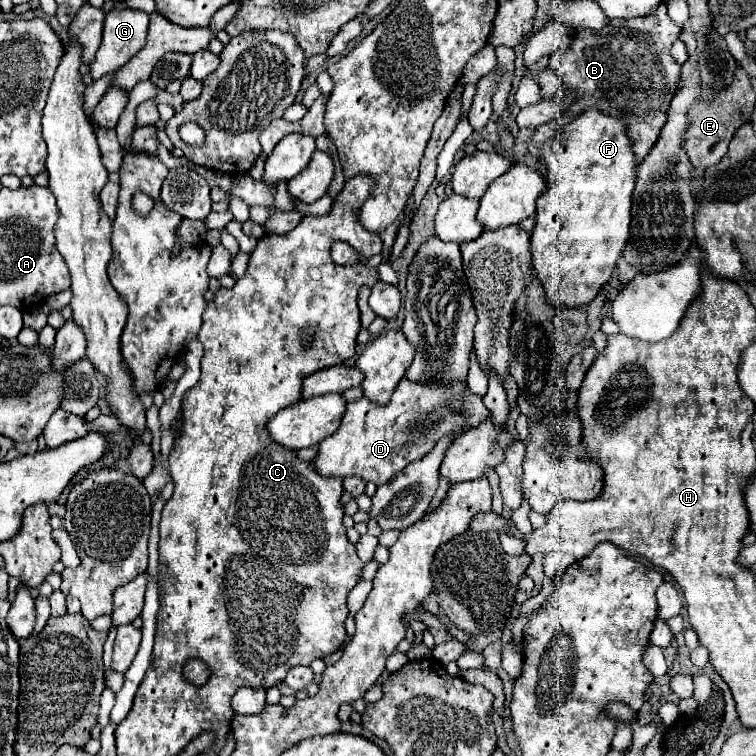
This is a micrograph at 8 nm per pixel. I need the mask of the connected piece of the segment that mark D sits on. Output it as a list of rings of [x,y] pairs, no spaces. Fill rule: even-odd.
[[[403,378],[385,406],[367,398],[349,402],[339,430],[319,444],[319,454],[313,464],[323,476],[359,476],[379,486],[399,474],[407,464],[427,456],[443,436],[457,438],[467,428],[479,426],[487,416],[491,412],[483,404],[483,396],[471,394],[467,382],[435,384]]]

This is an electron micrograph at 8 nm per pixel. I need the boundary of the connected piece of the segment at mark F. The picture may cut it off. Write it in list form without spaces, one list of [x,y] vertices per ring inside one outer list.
[[[591,108],[577,116],[557,142],[545,142],[541,162],[547,169],[547,190],[537,200],[535,228],[531,232],[531,264],[543,284],[545,296],[555,308],[579,308],[593,302],[599,290],[609,282],[611,272],[629,240],[631,192],[635,188],[635,154],[627,138],[627,126]]]

